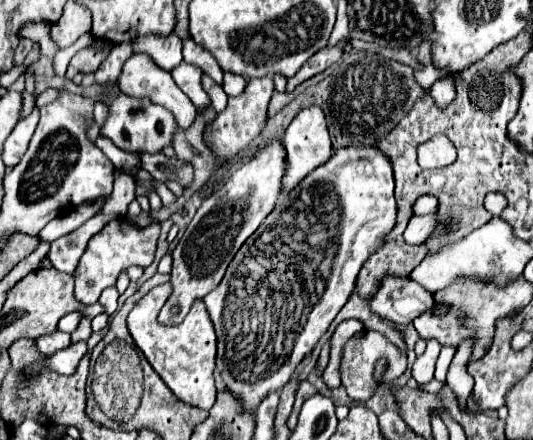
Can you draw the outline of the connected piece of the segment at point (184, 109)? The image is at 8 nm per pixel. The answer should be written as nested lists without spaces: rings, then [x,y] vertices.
[[[135,54],[131,56],[125,64],[123,64],[123,72],[119,76],[119,86],[121,86],[121,92],[123,94],[129,94],[129,96],[137,96],[137,98],[149,98],[151,102],[163,106],[163,108],[169,108],[177,120],[177,126],[181,130],[189,128],[195,120],[195,108],[193,108],[193,102],[189,102],[189,98],[181,92],[181,88],[173,82],[171,74],[157,68],[157,64],[153,64],[153,60],[149,60],[149,56],[145,54]]]

